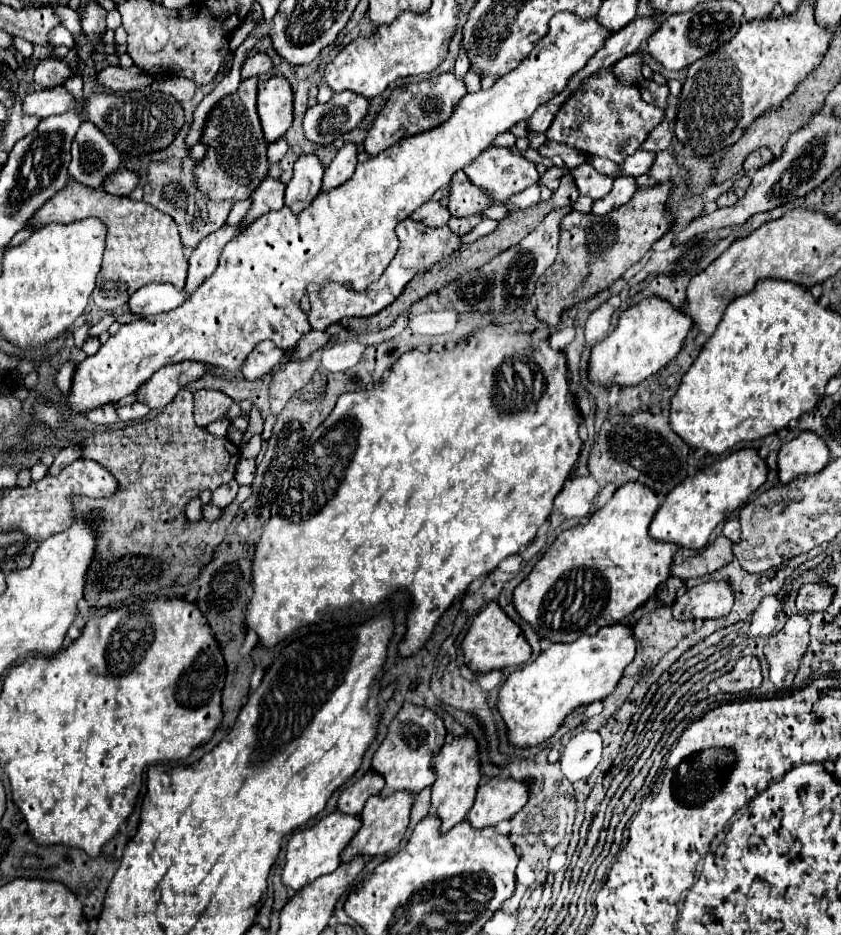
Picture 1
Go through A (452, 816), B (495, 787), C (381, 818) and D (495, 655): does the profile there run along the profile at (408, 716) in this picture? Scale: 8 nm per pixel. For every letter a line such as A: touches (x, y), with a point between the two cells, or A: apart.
A: touches (432, 759)
B: apart
C: touches (397, 792)
D: apart

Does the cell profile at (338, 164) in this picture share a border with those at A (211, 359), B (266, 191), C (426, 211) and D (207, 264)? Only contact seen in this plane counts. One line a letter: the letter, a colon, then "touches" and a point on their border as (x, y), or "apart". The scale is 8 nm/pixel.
A: touches (344, 181)
B: apart
C: apart
D: apart

